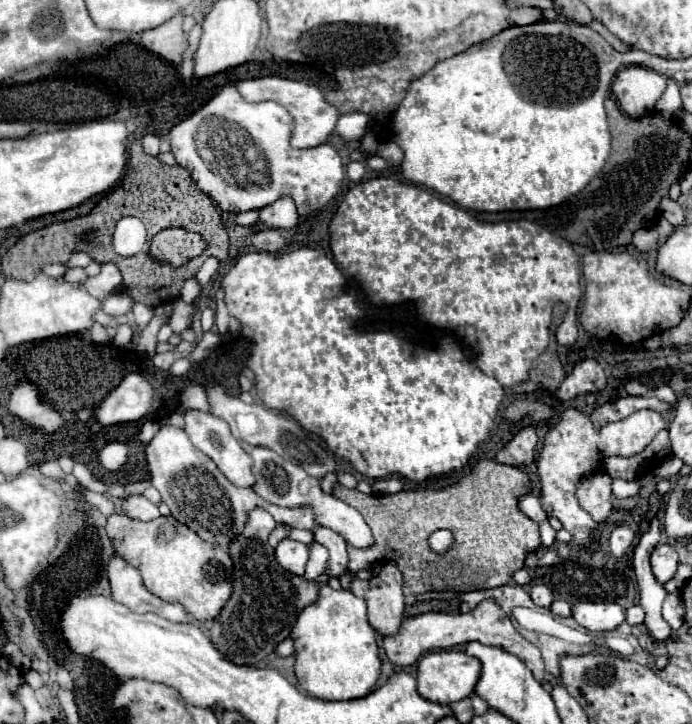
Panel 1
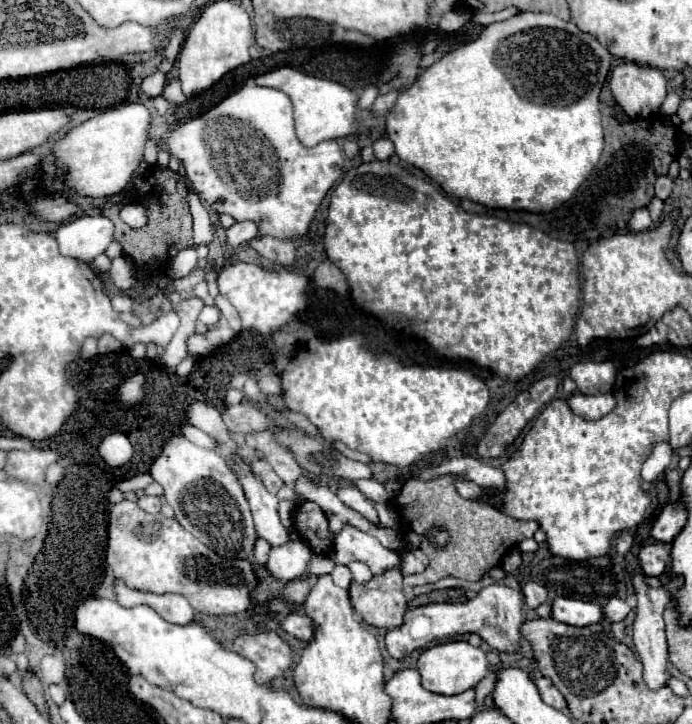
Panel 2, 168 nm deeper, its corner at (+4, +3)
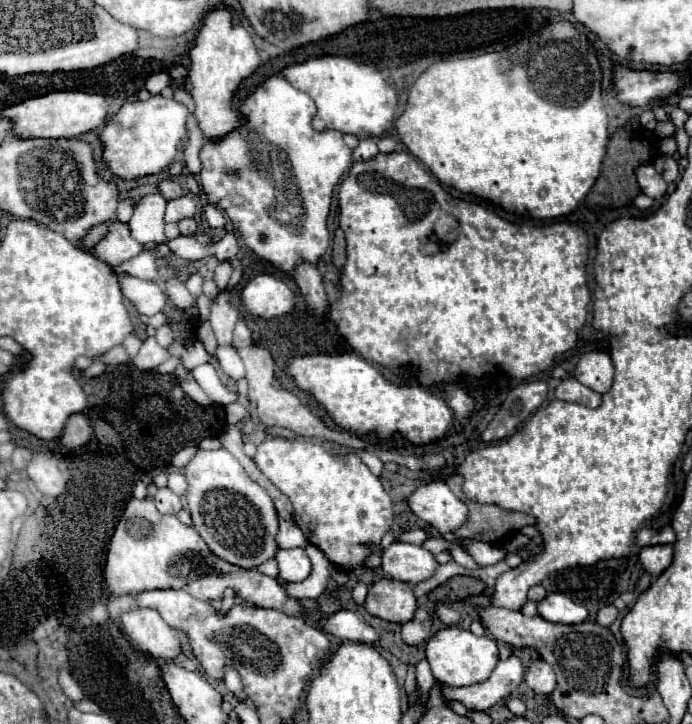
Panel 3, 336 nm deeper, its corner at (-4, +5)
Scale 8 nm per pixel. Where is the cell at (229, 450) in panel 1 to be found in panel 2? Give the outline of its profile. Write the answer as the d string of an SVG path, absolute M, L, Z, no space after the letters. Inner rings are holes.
M233 457L231 461L227 461L227 465L235 471L245 497L249 501L253 519L255 519L255 529L259 533L259 537L267 539L271 545L283 545L289 541L289 531L281 525L279 515L277 515L277 495L269 493L261 479L251 471L251 467L241 459L241 457Z

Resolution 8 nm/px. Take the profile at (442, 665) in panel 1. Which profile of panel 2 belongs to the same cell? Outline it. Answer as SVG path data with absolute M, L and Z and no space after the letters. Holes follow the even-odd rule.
M449 641L425 649L417 661L417 669L425 689L439 695L459 695L467 689L473 689L489 673L489 663L483 649L471 647L467 641Z

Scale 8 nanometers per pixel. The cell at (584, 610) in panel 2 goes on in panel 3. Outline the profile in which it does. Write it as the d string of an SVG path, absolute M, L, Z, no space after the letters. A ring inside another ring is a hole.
M549 593L543 601L537 603L537 611L541 619L563 625L583 623L587 619L587 609L583 605L573 603L569 597L561 593Z

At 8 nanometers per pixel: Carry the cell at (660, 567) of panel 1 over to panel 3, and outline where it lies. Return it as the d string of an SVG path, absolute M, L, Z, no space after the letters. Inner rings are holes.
M651 545L651 547L643 547L639 553L639 559L643 563L643 567L651 573L651 575L659 575L667 569L667 565L671 565L673 561L673 545Z

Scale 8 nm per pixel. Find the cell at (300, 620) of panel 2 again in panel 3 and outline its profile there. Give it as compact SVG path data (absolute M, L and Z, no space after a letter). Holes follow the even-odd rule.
M337 611L335 615L321 621L321 627L341 639L347 641L359 641L359 643L377 643L381 639L381 633L373 629L369 623L365 623L357 613L353 611Z

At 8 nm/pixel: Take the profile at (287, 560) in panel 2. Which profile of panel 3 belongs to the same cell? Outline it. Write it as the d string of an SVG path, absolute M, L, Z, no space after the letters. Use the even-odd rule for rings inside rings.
M281 549L277 553L277 565L279 565L279 575L291 583L303 581L311 573L311 561L305 549Z

